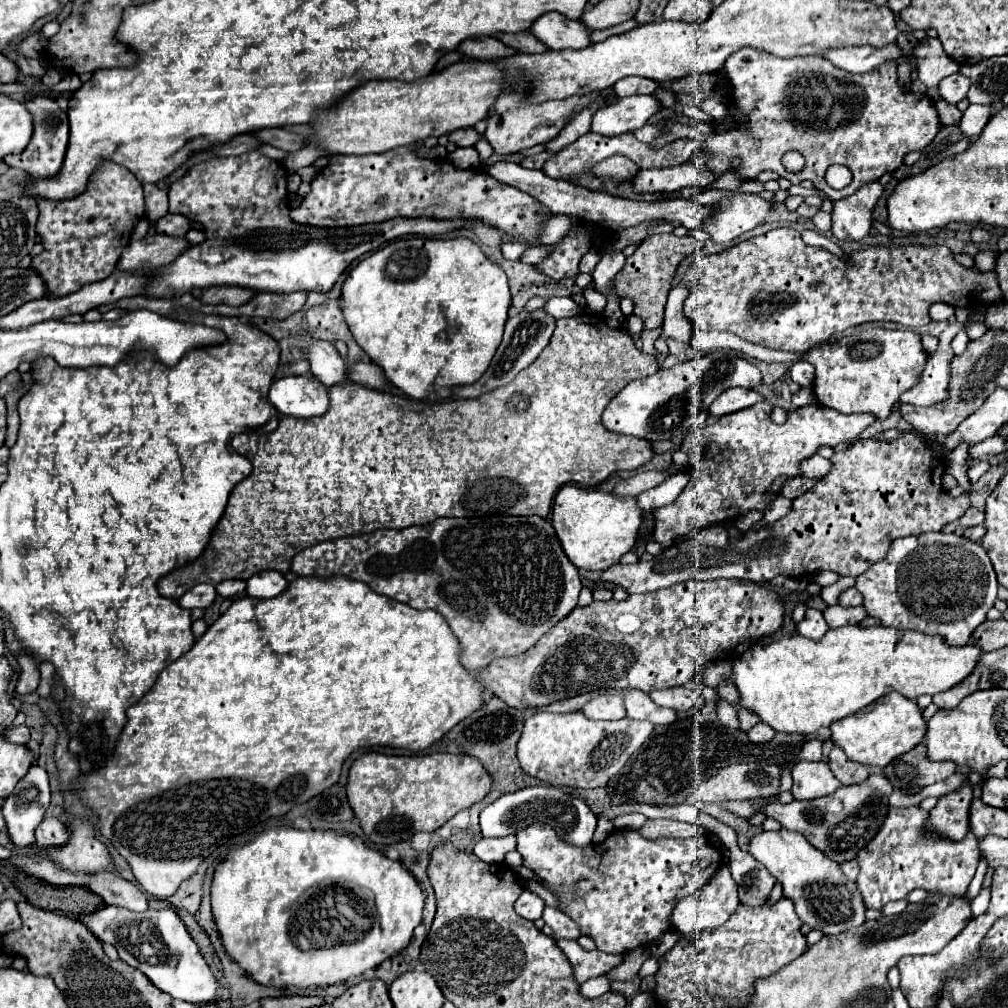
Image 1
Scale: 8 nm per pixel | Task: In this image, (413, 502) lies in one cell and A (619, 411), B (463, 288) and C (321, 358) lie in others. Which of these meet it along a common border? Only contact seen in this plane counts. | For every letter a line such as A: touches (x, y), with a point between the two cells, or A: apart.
A: touches (612, 398)
B: touches (434, 401)
C: touches (338, 384)

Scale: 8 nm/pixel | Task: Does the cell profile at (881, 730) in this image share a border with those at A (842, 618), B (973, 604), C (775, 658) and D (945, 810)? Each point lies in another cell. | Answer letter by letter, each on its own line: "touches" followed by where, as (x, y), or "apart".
A: apart
B: apart
C: touches (878, 699)
D: apart

